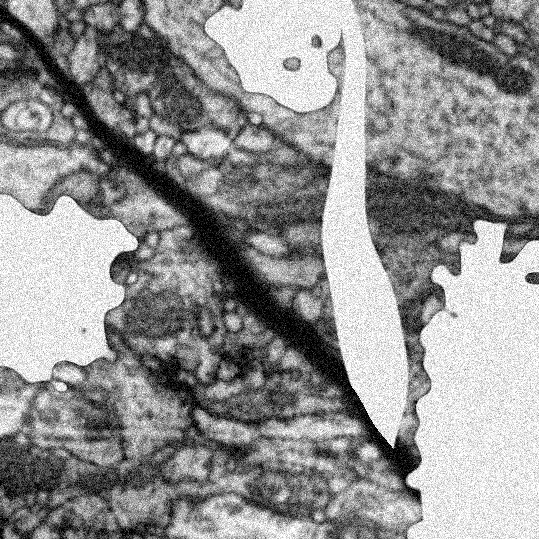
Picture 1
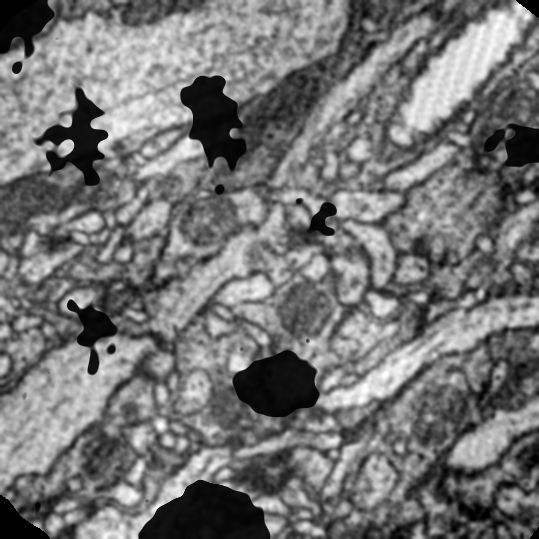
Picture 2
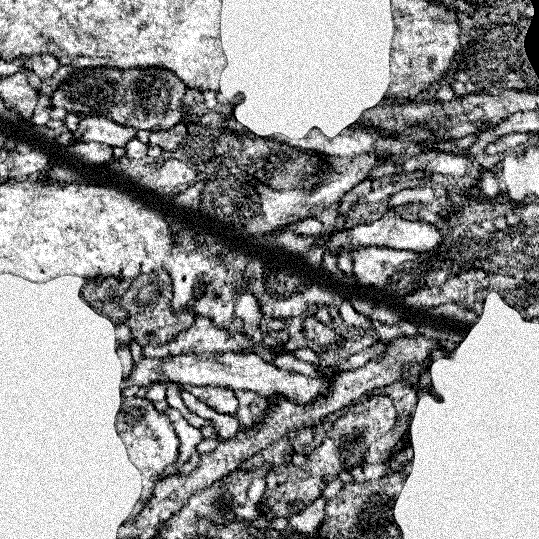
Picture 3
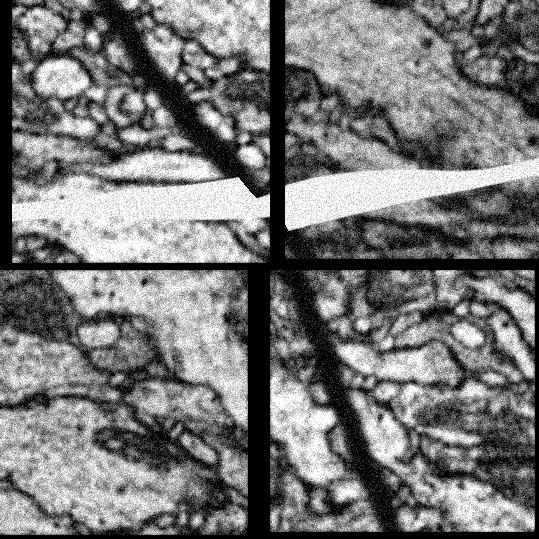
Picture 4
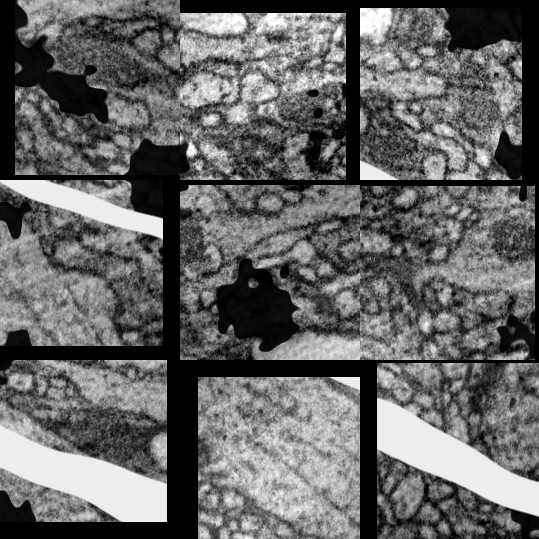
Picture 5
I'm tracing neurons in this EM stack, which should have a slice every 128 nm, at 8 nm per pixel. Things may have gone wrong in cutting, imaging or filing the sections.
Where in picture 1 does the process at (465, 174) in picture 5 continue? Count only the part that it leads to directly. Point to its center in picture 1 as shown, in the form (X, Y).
(163, 147)

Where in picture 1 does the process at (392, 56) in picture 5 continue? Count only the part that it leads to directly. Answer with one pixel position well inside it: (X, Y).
(308, 308)

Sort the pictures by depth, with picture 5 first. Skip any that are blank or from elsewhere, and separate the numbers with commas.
5, 1, 2, 3, 4

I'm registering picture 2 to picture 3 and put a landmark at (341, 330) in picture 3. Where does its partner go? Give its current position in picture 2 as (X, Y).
(378, 329)

